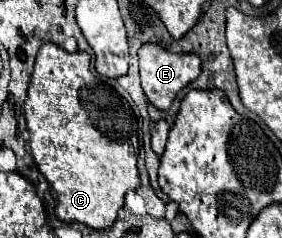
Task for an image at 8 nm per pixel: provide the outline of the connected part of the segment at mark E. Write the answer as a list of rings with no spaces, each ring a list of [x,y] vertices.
[[[145,43],[139,49],[139,73],[141,73],[141,87],[147,99],[157,109],[169,109],[175,95],[191,81],[195,81],[201,73],[201,59],[193,53],[171,53],[159,47],[157,43]]]

